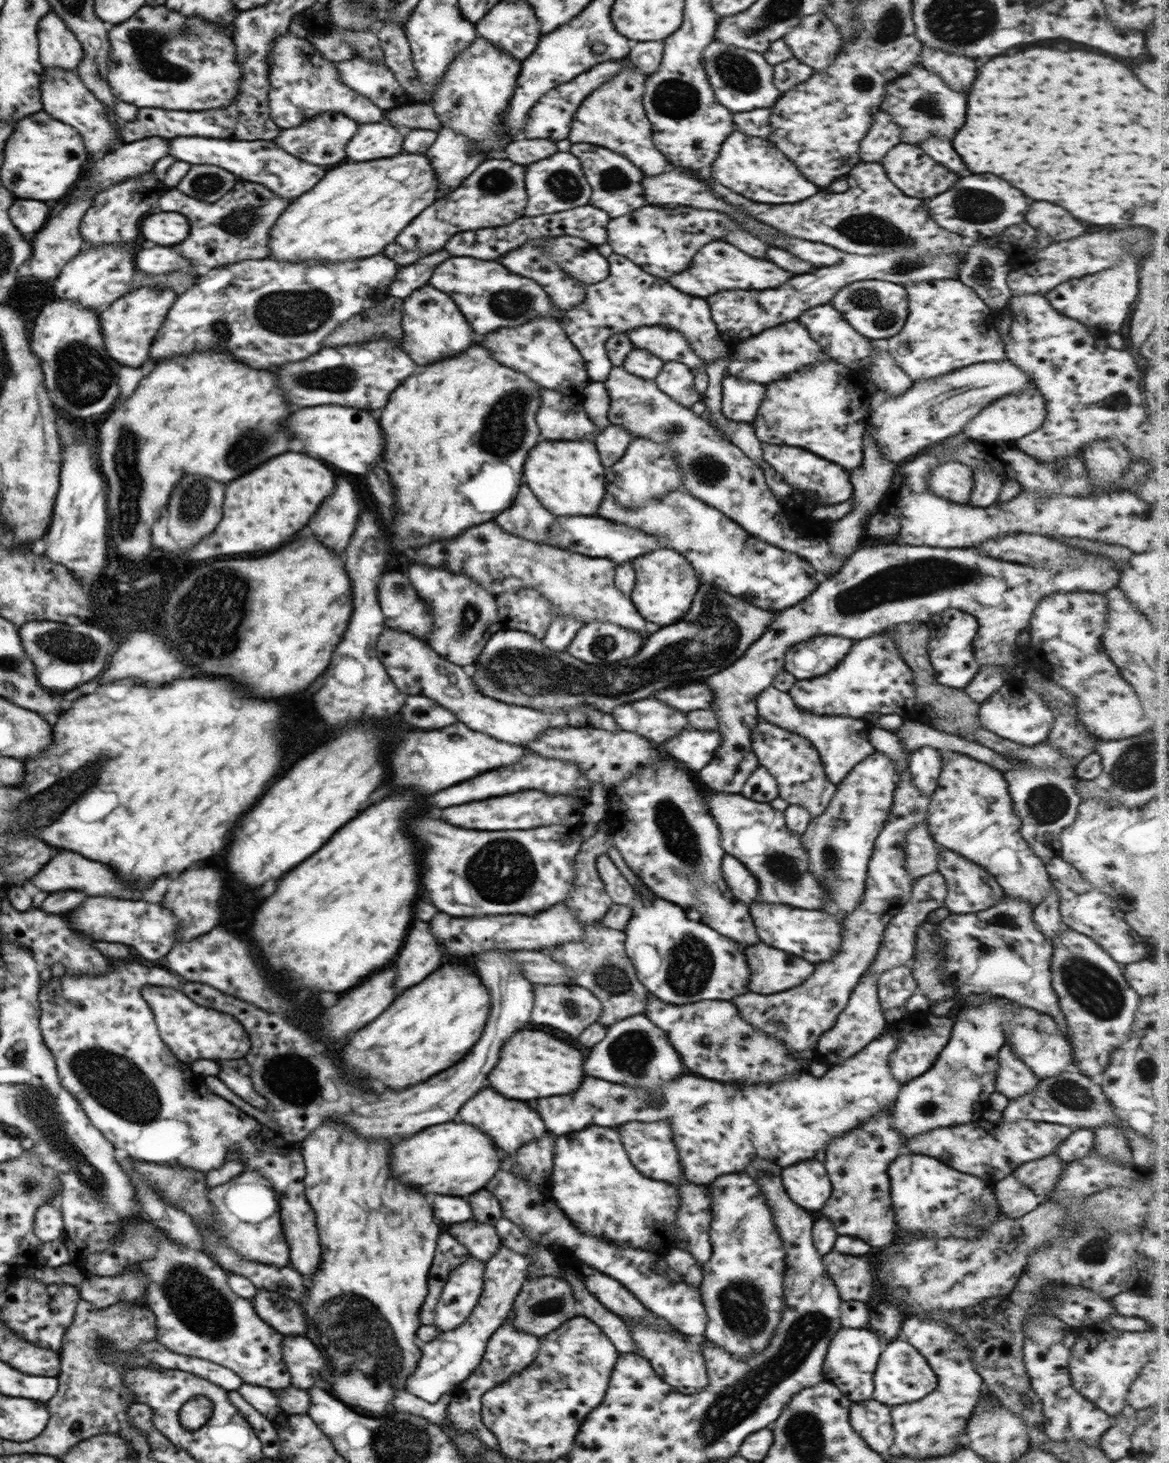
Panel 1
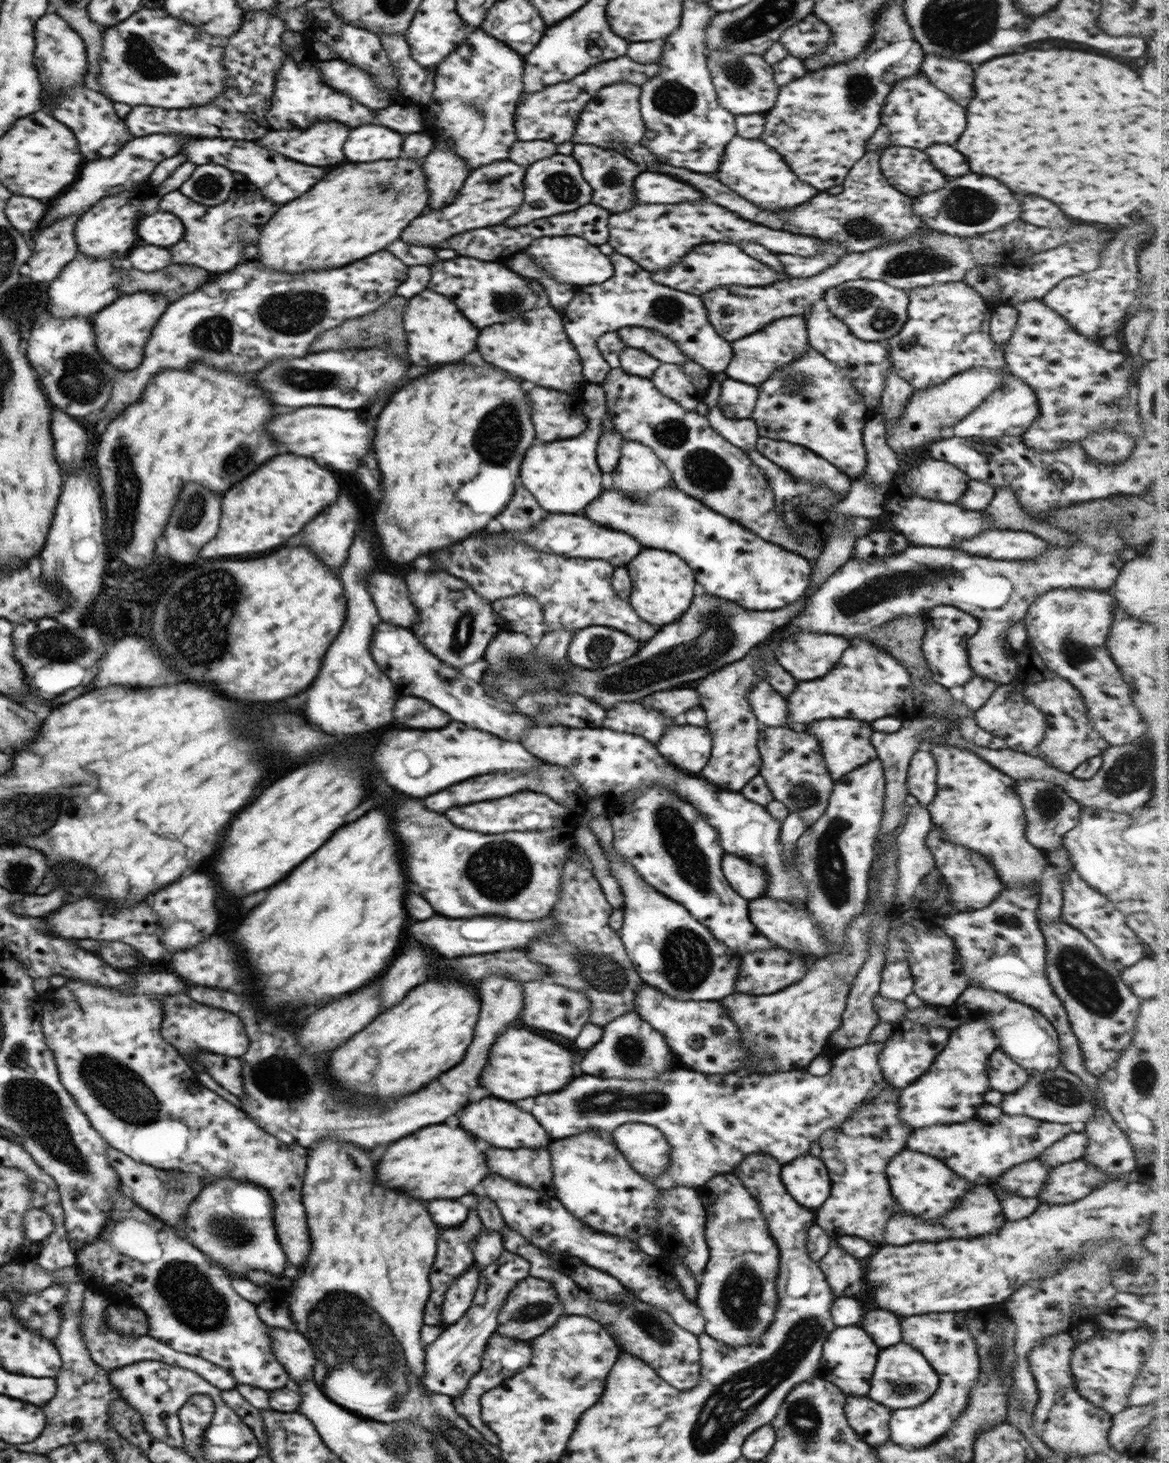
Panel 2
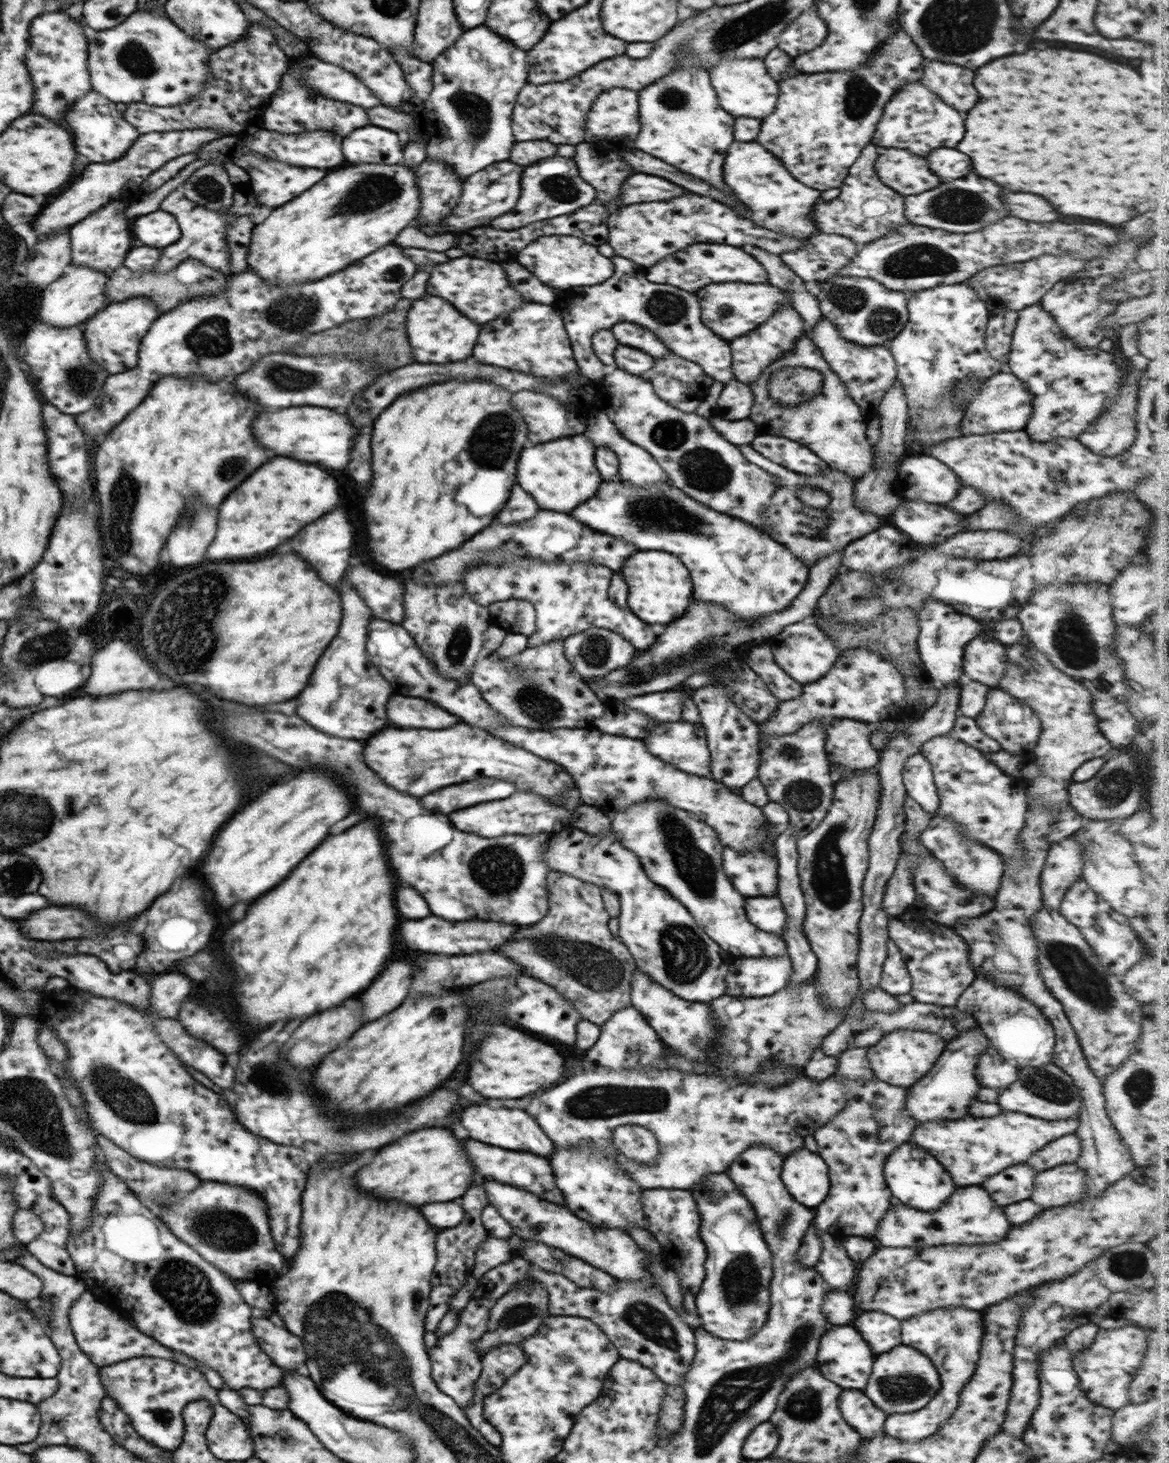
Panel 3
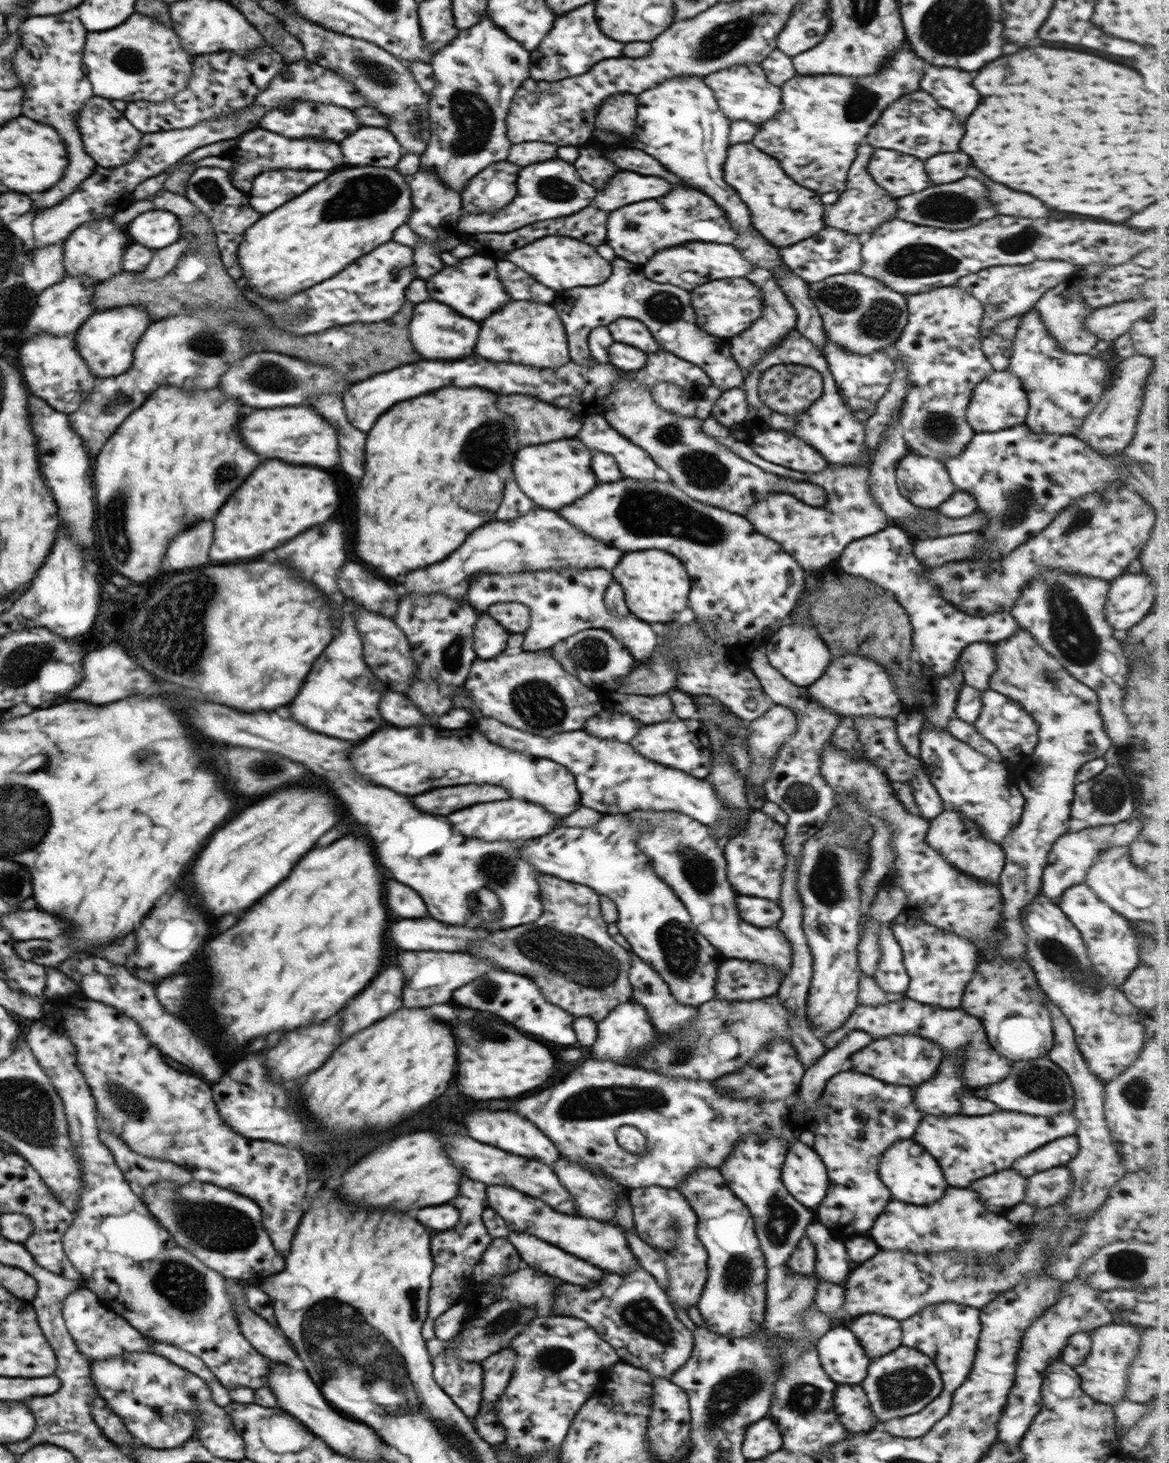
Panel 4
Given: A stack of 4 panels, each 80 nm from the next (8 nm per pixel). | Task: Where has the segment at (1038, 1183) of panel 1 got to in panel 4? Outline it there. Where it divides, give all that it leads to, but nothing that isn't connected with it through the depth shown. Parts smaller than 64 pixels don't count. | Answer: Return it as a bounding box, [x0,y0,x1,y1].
[968,1170,1026,1213]

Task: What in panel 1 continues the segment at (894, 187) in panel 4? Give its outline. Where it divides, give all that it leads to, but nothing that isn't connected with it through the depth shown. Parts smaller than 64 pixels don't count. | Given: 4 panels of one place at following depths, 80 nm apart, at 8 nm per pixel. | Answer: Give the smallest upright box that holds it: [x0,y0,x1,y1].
[882,143,958,200]

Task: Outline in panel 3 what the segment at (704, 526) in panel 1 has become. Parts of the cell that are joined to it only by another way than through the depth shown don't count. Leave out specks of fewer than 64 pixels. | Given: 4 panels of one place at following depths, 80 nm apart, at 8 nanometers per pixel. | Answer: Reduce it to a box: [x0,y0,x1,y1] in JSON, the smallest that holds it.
[570,480,810,622]

